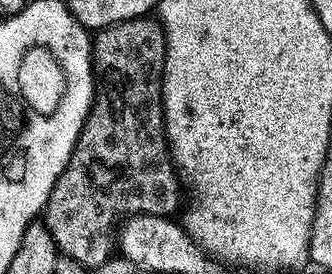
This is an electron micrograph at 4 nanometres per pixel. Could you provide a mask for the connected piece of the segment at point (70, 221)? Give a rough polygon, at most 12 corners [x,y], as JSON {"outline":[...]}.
{"outline":[[161,24],[91,40],[90,113],[44,224],[65,256],[120,211],[169,218]]}

